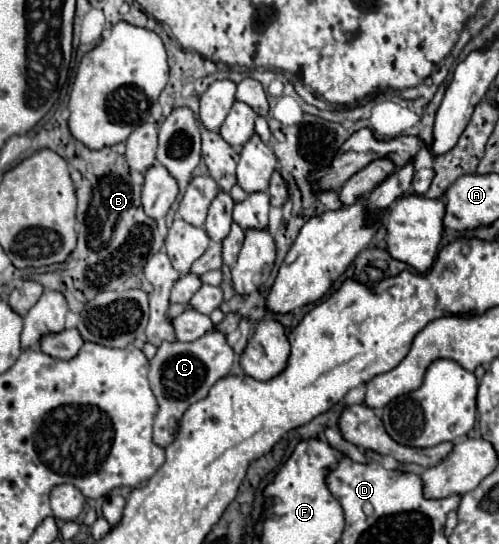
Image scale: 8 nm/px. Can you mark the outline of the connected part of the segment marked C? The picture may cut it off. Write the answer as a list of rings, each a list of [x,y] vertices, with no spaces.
[[[210,329],[204,337],[190,343],[164,341],[158,347],[158,353],[150,361],[150,375],[148,375],[150,387],[158,401],[158,413],[154,417],[154,437],[152,437],[156,445],[166,447],[174,439],[178,431],[178,421],[184,415],[184,411],[192,403],[204,399],[210,387],[232,371],[234,359],[236,355],[228,345],[226,335],[218,329]]]

